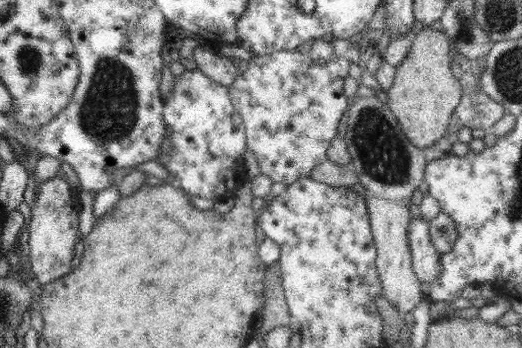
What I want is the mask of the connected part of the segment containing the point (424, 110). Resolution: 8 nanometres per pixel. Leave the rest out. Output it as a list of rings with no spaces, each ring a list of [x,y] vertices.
[[[437,26],[423,28],[415,35],[407,57],[396,67],[393,85],[386,91],[387,106],[411,144],[431,147],[447,135],[451,114],[459,105],[462,91],[450,66],[451,42]]]

